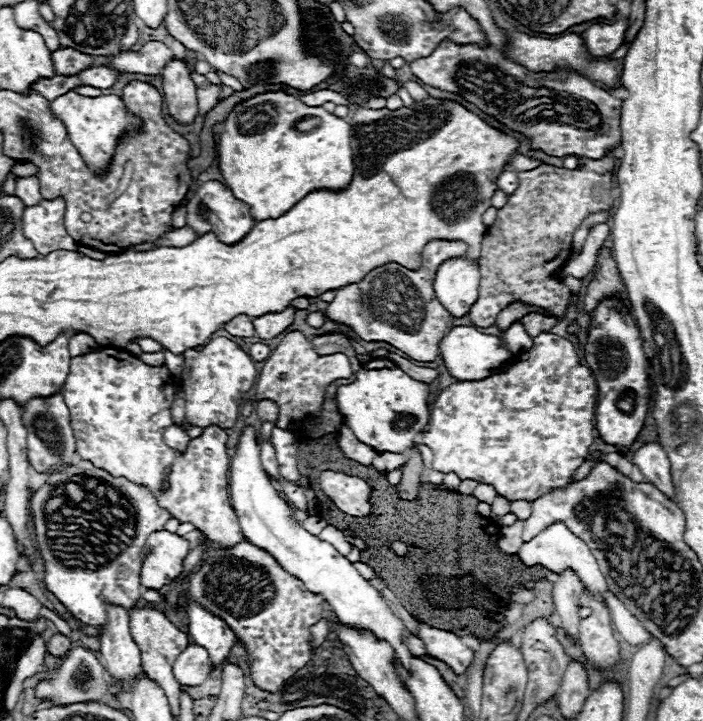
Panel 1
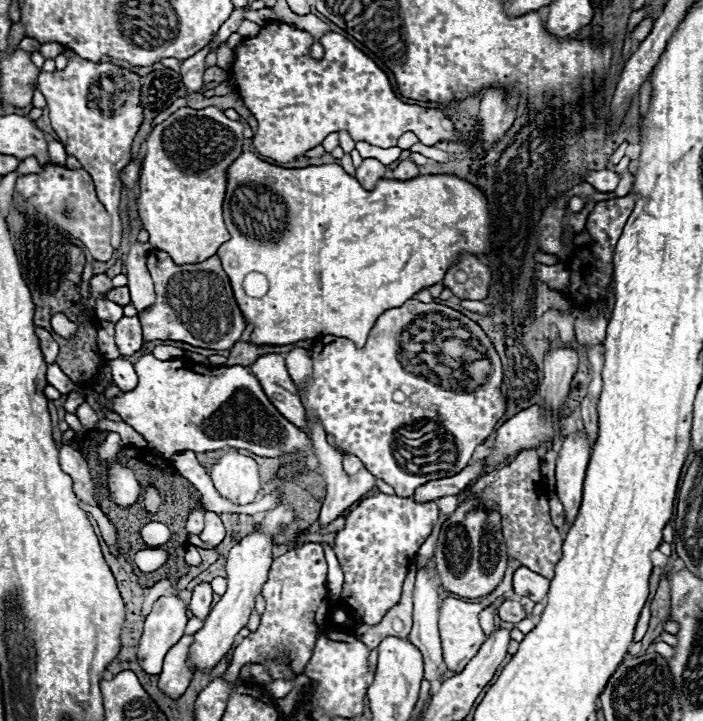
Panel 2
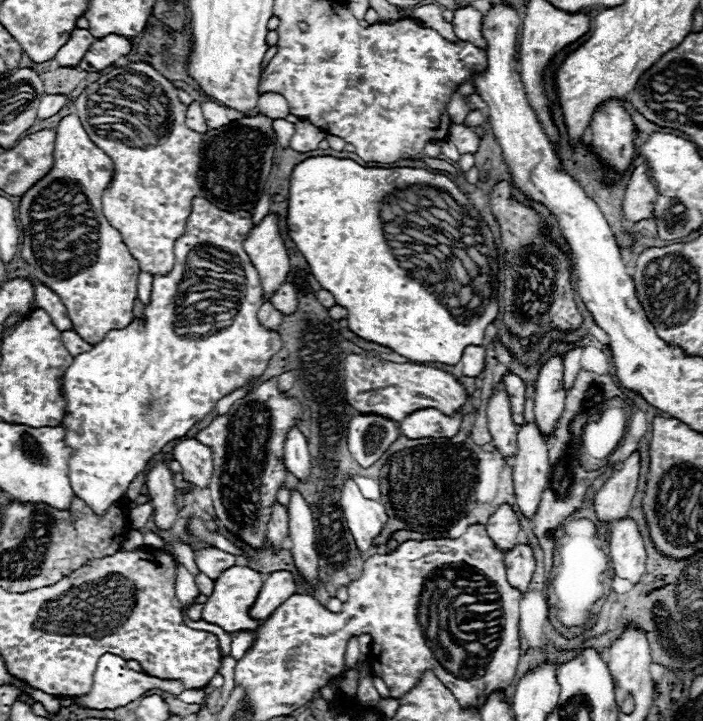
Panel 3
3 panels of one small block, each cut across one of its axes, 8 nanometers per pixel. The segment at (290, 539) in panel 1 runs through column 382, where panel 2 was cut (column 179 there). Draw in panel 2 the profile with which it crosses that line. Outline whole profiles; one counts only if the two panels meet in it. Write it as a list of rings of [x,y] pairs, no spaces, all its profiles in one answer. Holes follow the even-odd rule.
[[[162,596],[156,600],[152,612],[146,616],[144,632],[138,644],[138,662],[146,674],[158,676],[162,660],[182,636],[186,628],[186,608],[176,596]]]

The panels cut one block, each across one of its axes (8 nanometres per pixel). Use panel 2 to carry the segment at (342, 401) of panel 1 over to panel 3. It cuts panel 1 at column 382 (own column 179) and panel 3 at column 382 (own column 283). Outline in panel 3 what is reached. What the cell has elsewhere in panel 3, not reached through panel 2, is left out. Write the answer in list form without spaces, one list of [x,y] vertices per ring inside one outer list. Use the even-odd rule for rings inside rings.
[[[356,414],[348,424],[348,448],[364,468],[372,466],[398,436],[398,424],[380,414]]]

